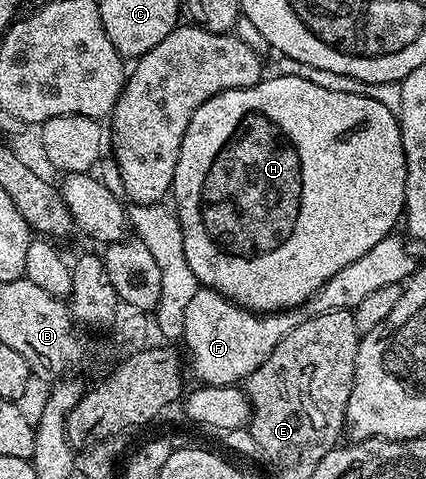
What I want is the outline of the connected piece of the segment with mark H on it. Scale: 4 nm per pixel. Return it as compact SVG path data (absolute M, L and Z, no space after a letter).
M270 75L257 85L223 91L207 99L207 103L203 103L203 107L199 107L199 111L191 115L191 123L187 123L187 135L183 135L179 163L175 167L171 197L172 200L177 200L175 212L183 231L183 251L187 255L187 267L191 267L197 282L204 288L222 293L234 305L264 315L293 311L304 306L337 271L343 271L347 263L355 263L355 259L367 255L367 251L371 251L371 247L375 247L379 239L390 236L405 211L406 183L407 167L398 114L387 111L383 103L375 103L375 99L367 99L363 95L327 91L327 87L318 87L307 79Z

